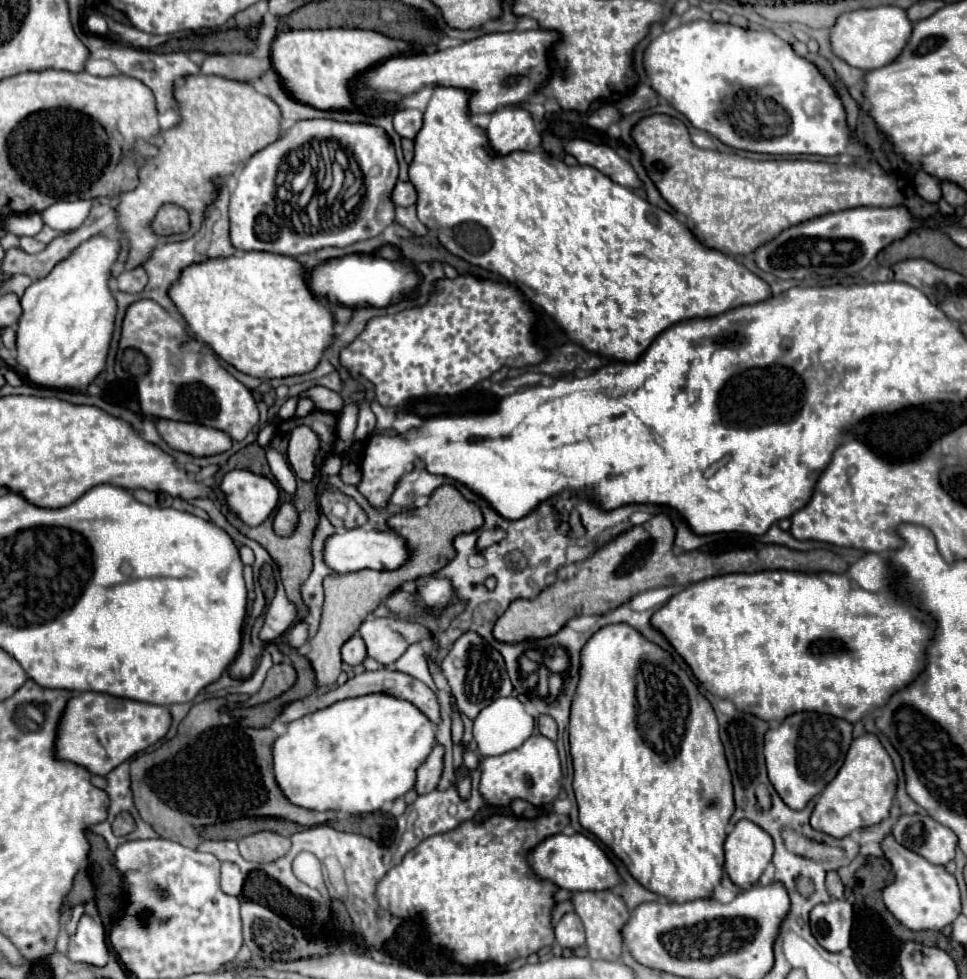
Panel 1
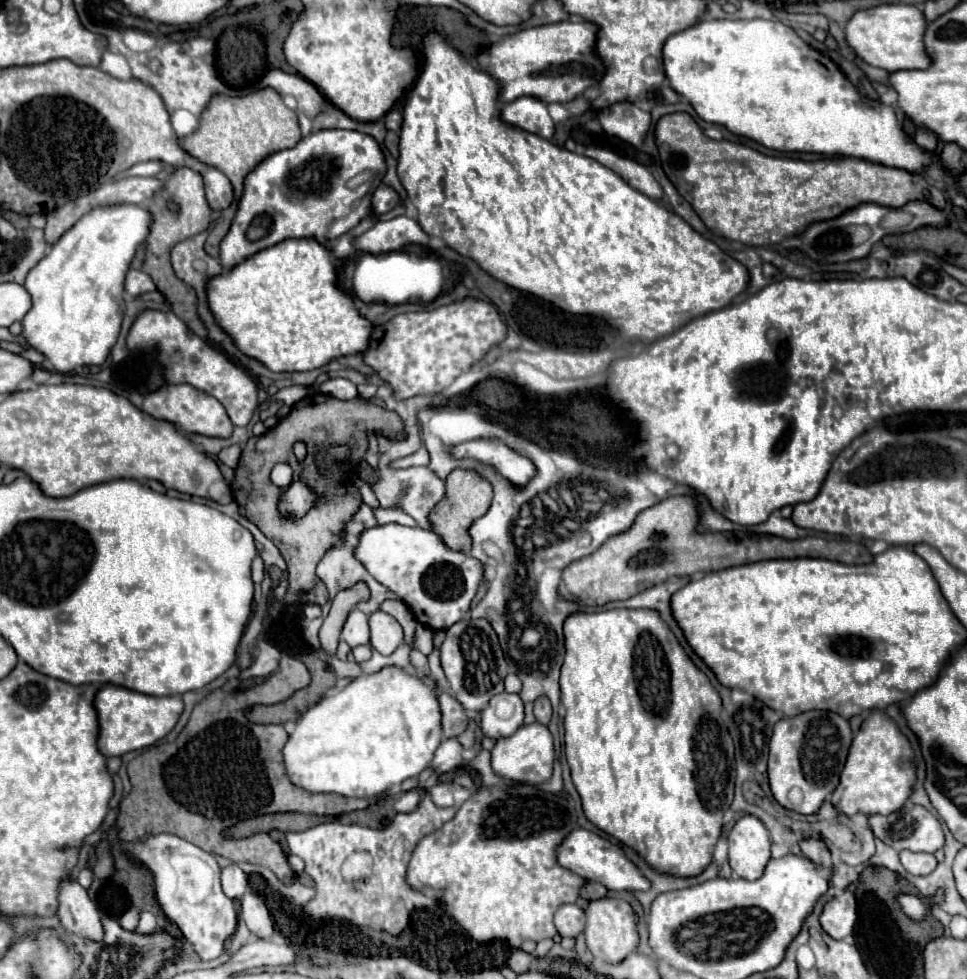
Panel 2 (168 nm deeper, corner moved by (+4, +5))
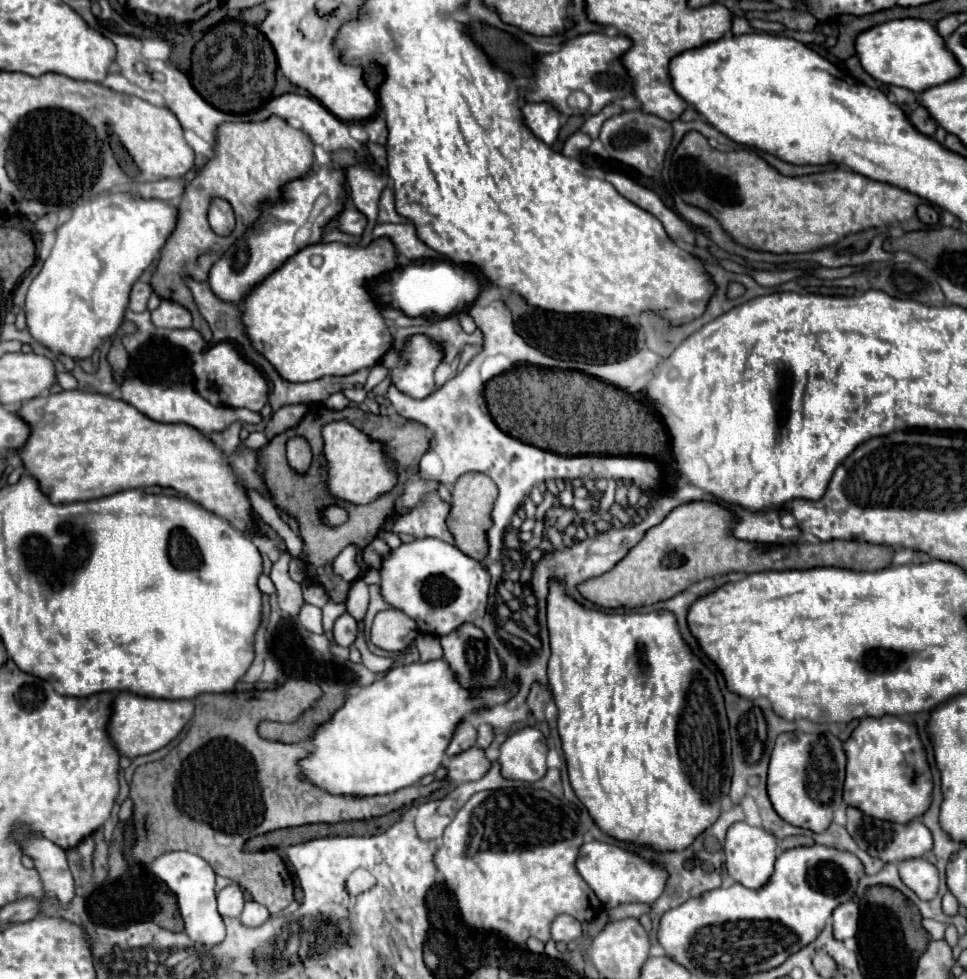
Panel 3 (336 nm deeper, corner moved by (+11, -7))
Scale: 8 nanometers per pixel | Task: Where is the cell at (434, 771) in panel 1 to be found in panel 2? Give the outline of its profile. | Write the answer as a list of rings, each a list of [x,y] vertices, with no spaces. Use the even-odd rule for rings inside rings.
[[[447,738],[439,744],[439,748],[435,750],[435,756],[431,760],[431,768],[437,774],[449,772],[453,768],[457,768],[463,762],[463,748],[457,742],[457,738]]]

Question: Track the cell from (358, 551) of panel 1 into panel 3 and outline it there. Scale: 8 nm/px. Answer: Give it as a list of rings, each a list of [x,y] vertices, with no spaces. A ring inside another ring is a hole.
[[[424,538],[392,550],[392,554],[382,562],[380,588],[384,600],[390,606],[406,612],[418,624],[420,632],[444,636],[464,622],[484,618],[490,574],[478,560],[472,560],[454,544]]]

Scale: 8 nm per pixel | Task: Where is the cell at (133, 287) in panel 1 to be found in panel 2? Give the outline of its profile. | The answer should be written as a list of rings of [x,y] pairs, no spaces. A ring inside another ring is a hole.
[[[129,270],[125,276],[125,292],[131,296],[139,296],[139,294],[147,294],[153,292],[155,284],[153,280],[141,272],[141,270]]]

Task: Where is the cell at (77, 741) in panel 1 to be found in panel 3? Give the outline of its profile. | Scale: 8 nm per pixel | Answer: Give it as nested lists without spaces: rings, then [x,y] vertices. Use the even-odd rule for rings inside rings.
[[[122,692],[114,700],[108,732],[122,756],[136,758],[164,748],[170,740],[174,740],[182,732],[192,714],[194,714],[192,700],[162,700],[162,698],[148,698],[132,692]]]

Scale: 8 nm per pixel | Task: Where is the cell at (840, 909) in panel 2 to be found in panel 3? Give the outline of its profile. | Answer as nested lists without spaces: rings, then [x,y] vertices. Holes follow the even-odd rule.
[[[844,902],[840,904],[834,914],[834,936],[838,940],[852,938],[858,930],[858,904],[856,902]]]

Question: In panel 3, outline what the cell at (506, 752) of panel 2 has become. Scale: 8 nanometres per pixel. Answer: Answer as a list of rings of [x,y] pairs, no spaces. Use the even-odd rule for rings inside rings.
[[[536,726],[516,730],[500,746],[500,766],[506,778],[536,782],[546,774],[546,738]]]

